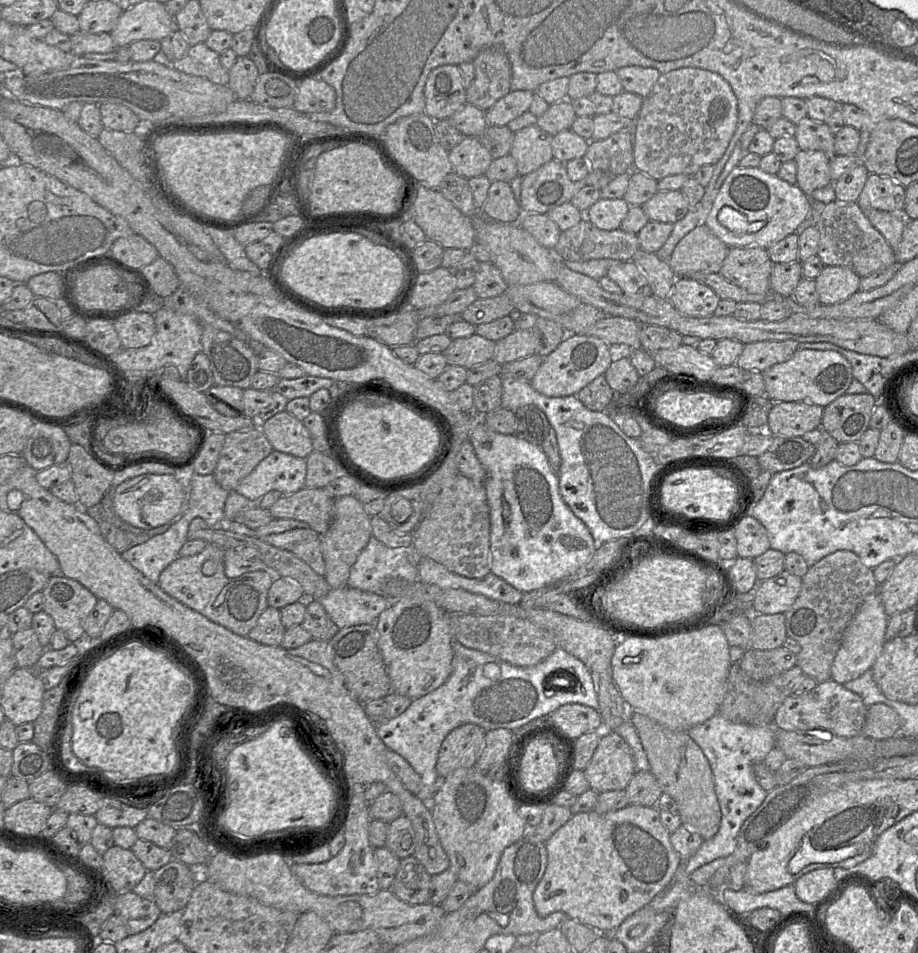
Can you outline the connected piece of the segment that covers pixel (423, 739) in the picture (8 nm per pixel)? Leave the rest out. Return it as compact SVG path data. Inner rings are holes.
M454 640L452 672L446 682L433 692L414 699L401 715L379 721L377 734L389 750L401 755L412 766L425 786L437 788L439 750L445 737L456 727L472 723L485 731L498 728L518 731L531 720L548 716L565 704L582 704L599 711L589 670L564 649L557 647L534 666L517 667ZM552 674L568 674L571 688L549 687L548 679Z

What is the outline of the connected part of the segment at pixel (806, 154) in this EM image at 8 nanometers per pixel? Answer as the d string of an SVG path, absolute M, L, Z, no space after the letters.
M799 150L796 163L796 185L807 195L817 189L833 184L830 173L830 159L821 151Z

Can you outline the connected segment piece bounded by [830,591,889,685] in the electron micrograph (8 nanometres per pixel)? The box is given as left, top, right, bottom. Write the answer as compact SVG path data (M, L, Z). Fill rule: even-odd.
M879 592L867 595L843 632L840 647L831 665L830 679L843 685L871 669L885 643L888 619Z

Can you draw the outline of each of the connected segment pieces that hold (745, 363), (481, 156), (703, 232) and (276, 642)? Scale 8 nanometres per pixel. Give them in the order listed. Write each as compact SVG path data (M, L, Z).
M794 340L760 341L744 344L736 365L742 371L764 372L775 364L789 360L798 350Z
M464 137L449 151L453 172L465 179L485 175L492 160L491 154L478 137Z
M699 224L679 241L668 265L677 277L719 273L728 249L705 224Z
M267 607L247 637L262 645L281 647L286 628L281 622L280 609Z

